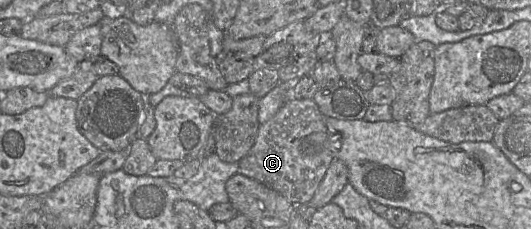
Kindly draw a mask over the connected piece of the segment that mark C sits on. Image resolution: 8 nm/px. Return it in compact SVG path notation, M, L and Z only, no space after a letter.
M294 99L288 101L265 124L260 124L257 139L248 154L239 163L239 173L257 180L277 191L294 205L311 202L326 172L340 149L340 141L331 136L326 125L326 118L319 110L314 99Z

